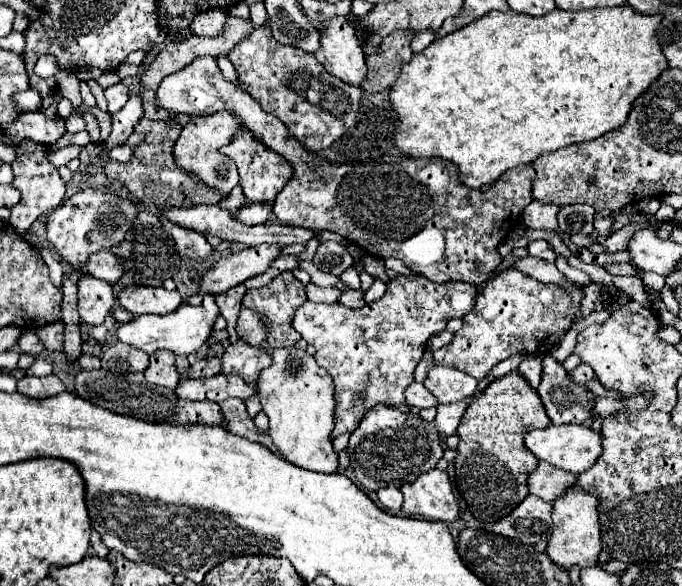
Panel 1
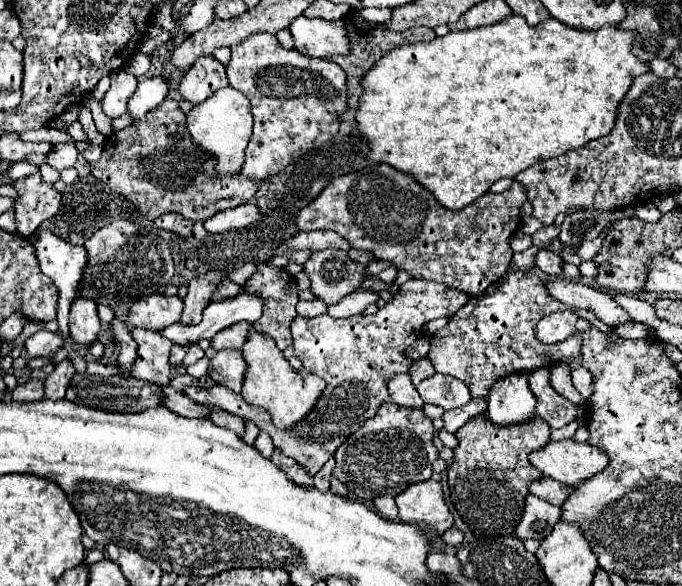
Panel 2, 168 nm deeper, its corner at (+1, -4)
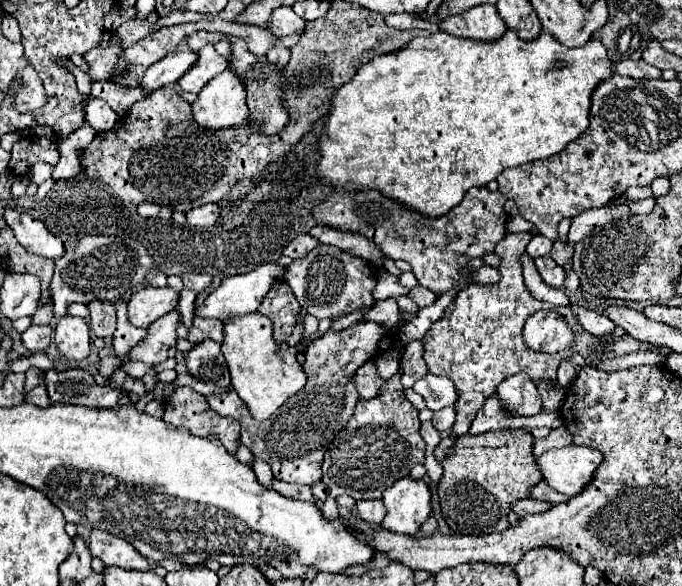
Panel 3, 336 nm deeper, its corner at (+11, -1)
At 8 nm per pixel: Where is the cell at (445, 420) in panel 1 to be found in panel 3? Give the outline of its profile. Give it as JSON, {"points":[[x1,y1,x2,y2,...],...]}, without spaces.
{"points":[[449,406,449,408,443,408,443,410,435,412,433,418,431,418,431,424,433,424,439,432,443,432,443,430,451,430,453,424,455,424,455,408]]}

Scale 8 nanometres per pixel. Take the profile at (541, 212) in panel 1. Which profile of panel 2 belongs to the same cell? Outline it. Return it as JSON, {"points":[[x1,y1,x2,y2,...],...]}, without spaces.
{"points":[[547,225,547,227,543,227,543,229,539,229,539,231,533,233,533,245,539,247,539,249,543,249,557,235,559,235,559,227,557,225]]}

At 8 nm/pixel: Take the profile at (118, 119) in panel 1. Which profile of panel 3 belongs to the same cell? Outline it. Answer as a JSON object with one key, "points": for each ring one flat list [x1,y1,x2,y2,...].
{"points":[[193,50,169,54,169,56,165,56,163,60,159,60,157,64,153,64,153,66,145,72,141,86,153,92,153,90,157,90,157,88,161,88,161,86,173,84,173,82,177,82,195,62,197,62,197,52,193,52]]}

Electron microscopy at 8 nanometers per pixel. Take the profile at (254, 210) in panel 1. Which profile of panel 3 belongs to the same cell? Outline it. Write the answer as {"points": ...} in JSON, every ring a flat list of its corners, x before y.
{"points":[[205,204,205,206,189,210,185,216,187,216,187,222,191,226,213,226,219,218,219,206,217,204]]}

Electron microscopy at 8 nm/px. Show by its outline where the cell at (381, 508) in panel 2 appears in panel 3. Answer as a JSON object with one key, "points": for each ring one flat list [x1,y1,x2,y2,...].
{"points":[[361,500,361,502,357,502,357,514,367,524,381,524,381,520,385,518,385,512,387,510,385,510,381,500]]}

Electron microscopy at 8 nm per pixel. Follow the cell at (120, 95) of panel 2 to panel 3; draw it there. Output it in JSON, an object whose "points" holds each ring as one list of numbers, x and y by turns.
{"points":[[93,98,87,104,85,112,87,112,87,124,93,130,97,130,97,132,111,130,113,124,115,124,115,120,117,120,117,114,109,108,109,104,103,102,103,100,99,100,99,98]]}

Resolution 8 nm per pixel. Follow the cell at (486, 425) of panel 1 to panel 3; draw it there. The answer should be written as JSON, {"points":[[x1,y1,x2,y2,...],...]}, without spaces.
{"points":[[525,428,455,438,455,450,443,460,443,478,437,488,447,526,457,534,471,536,503,532,509,526,507,514,513,502,529,498,529,490,543,480,531,450,533,436]]}

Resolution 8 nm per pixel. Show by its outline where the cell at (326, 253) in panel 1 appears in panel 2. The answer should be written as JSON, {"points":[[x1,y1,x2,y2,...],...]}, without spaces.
{"points":[[337,249,315,251,305,263,305,271,311,279,311,291,327,305,341,301,365,279,365,265,353,263,347,251]]}

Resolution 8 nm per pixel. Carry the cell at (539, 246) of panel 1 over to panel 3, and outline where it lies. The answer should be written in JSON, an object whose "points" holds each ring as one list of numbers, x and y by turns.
{"points":[[541,256,541,258,537,258,537,260,535,260,535,266,537,266,541,278,543,278,549,286,563,288,565,270,563,270,551,256]]}

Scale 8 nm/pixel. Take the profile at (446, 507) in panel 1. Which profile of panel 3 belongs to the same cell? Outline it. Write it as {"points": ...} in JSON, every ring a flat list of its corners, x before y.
{"points":[[401,478,383,492,383,504,387,514,381,526,399,534,415,536,431,514,429,486,423,480]]}

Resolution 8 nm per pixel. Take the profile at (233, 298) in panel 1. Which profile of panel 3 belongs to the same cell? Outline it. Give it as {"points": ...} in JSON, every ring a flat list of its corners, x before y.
{"points":[[185,274,185,276,181,276,181,278,183,278,185,288,191,288,191,290,195,290,195,292,201,292,201,290,205,290,205,288,211,284,209,274]]}

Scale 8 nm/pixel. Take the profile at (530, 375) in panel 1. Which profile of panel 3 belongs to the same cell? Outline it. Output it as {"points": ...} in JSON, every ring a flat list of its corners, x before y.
{"points":[[491,396,481,408,481,414,475,416,475,420,471,422,469,434,485,434,489,430,499,430,499,428,535,428,535,426,545,426,545,428,555,430,563,426,563,422,557,412,543,414,543,416,513,418,509,412,501,408,501,402,495,396]]}

